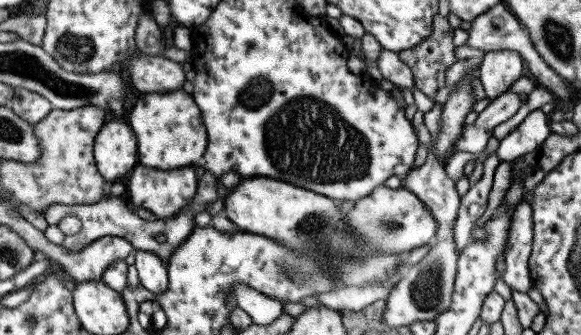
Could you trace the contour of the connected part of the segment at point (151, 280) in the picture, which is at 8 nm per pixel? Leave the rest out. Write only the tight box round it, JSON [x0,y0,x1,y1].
[135,250,170,294]

